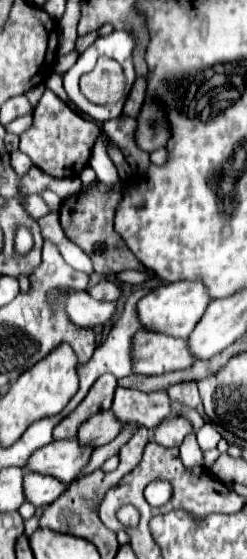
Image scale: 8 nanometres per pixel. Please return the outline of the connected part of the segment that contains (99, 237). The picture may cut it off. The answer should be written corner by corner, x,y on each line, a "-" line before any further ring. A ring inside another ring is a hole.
80,192
78,196
66,198
60,208
60,222
62,222
64,234
92,258
94,270
104,276
116,276
118,272
122,272
126,268
144,270
144,266
136,260
136,256
130,250
126,250
128,246
122,240
122,236
114,230
114,216
116,216
116,208
120,206
120,202
122,202
122,194
118,194
118,192
108,192
108,194
-
110,248
114,248
112,254
116,258
110,258

